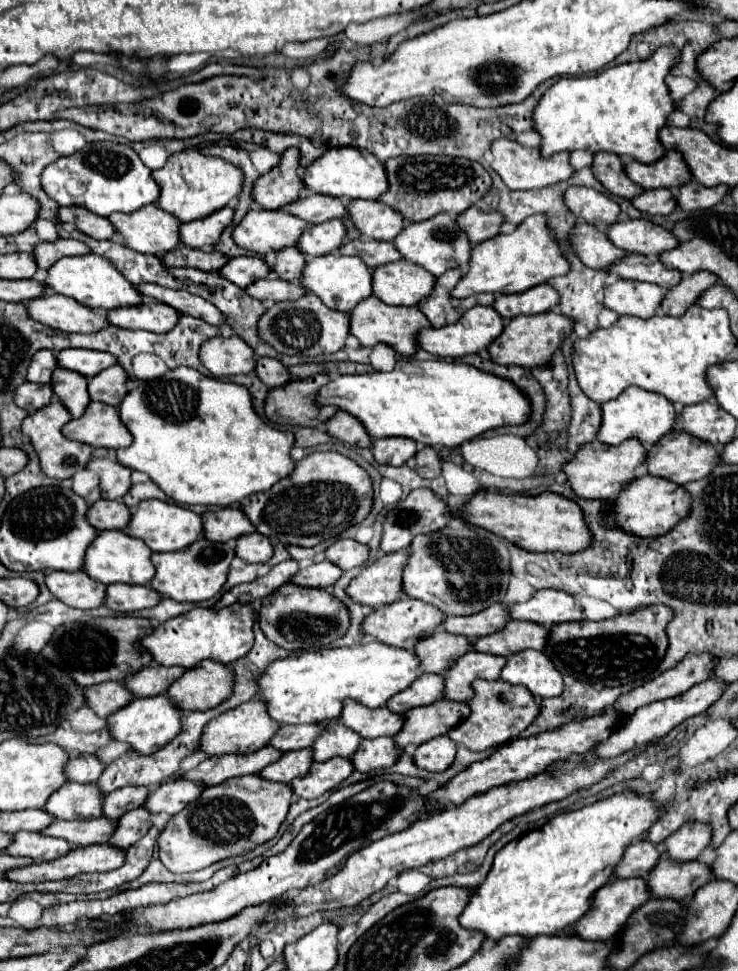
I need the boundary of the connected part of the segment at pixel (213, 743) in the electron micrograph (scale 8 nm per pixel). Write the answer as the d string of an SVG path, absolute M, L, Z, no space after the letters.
M250 700L250 702L244 702L244 704L236 706L234 710L228 710L210 720L204 726L198 752L206 754L210 758L222 756L222 754L252 754L262 748L262 742L266 742L266 738L270 738L270 734L274 734L276 728L280 728L280 726L274 726L274 722L270 722L270 718L266 718L266 712L262 710L262 706L258 706L258 702L254 702L254 700Z

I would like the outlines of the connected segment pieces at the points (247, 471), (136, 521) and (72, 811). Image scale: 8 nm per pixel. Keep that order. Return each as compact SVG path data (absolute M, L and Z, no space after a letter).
M188 366L168 370L160 384L164 384L160 400L168 404L166 414L150 408L144 386L130 390L122 400L120 422L134 438L128 448L116 450L122 466L146 472L166 496L180 504L206 506L236 504L290 476L294 436L262 422L244 386L220 382Z
M142 500L138 504L138 510L130 518L128 534L132 538L140 538L152 552L182 550L182 548L190 546L190 542L196 542L200 538L202 518L182 506L174 506L174 504L168 504L162 500Z
M70 782L68 786L60 786L44 804L44 812L60 820L74 820L74 818L100 818L102 814L102 794L96 790L96 784L78 784Z

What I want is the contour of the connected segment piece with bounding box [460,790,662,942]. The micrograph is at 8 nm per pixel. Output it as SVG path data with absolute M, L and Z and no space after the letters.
M624 790L624 792L620 792L620 794L602 798L602 800L594 802L594 804L590 804L590 806L580 808L580 810L564 812L564 814L558 814L558 816L550 818L542 828L536 828L536 830L532 830L532 832L526 832L524 836L520 836L520 838L508 842L508 844L494 856L492 870L488 872L486 882L476 888L476 892L474 892L474 896L472 896L472 900L470 900L470 904L466 906L466 910L464 910L462 916L460 916L460 924L462 924L464 928L468 928L468 930L480 930L480 932L484 932L486 938L488 938L488 940L494 940L494 942L500 940L500 938L504 938L504 936L508 936L508 934L518 934L518 936L524 936L524 938L534 938L534 936L540 936L540 934L560 934L566 926L578 922L578 918L582 918L582 916L590 910L592 896L596 894L596 890L600 890L600 888L612 878L614 868L616 868L618 862L622 860L624 850L634 842L634 838L642 838L642 836L650 830L650 826L660 820L660 814L662 814L662 810L660 810L658 802L654 802L652 798L640 796L640 794L632 792L632 790Z

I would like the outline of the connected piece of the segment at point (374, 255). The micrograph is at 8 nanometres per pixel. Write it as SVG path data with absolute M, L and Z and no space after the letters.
M366 238L344 242L338 248L338 252L344 256L358 256L368 268L376 268L394 260L402 260L398 250L394 250L392 242L378 242L378 240L366 240Z

